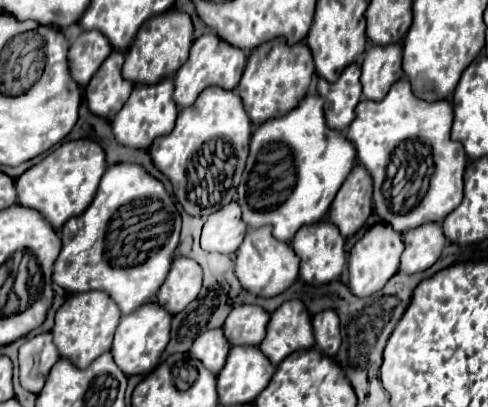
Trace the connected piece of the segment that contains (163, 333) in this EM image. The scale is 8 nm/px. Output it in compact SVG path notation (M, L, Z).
M149 302L145 306L139 306L133 314L121 316L121 322L115 330L111 354L117 362L117 366L127 374L147 374L151 372L161 358L161 352L165 350L169 342L169 330L171 330L171 314L159 306L157 302Z

